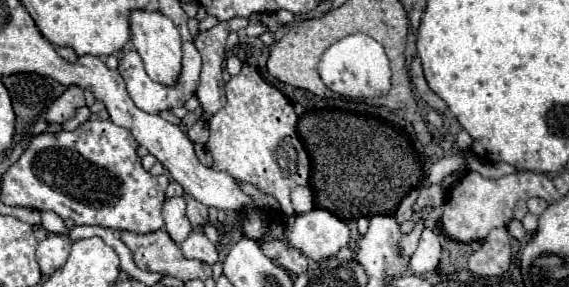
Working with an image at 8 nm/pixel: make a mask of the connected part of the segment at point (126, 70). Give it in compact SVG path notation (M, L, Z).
M184 42L182 44L182 72L176 80L176 84L168 86L168 84L160 84L160 82L154 82L148 78L148 74L144 72L144 64L142 64L142 58L138 52L130 50L124 54L124 58L118 66L124 82L126 82L126 88L128 88L128 94L130 98L134 100L134 104L148 112L148 114L158 114L162 110L172 110L176 106L184 106L188 98L192 98L196 94L196 88L198 88L198 74L200 74L200 66L202 66L202 60L200 60L200 52L196 50L196 46L192 42Z

